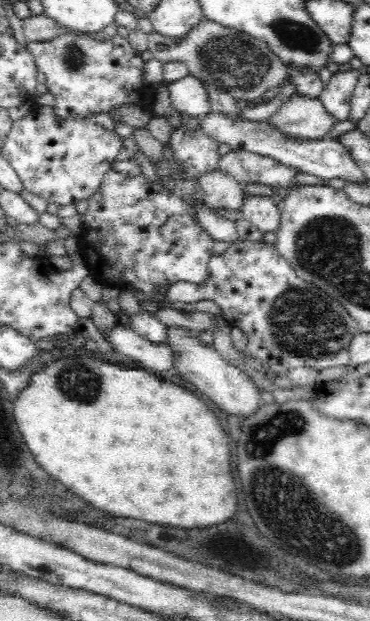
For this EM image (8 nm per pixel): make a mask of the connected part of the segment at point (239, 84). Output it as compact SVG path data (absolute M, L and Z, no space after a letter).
M206 18L200 20L200 24L196 24L186 36L178 40L162 36L158 32L150 32L148 50L152 52L154 60L160 60L160 64L182 62L188 68L190 76L198 78L204 84L212 84L220 92L234 96L236 102L254 102L256 98L264 96L264 92L268 92L270 88L282 86L288 78L288 68L282 64L278 56L274 56L266 42Z

